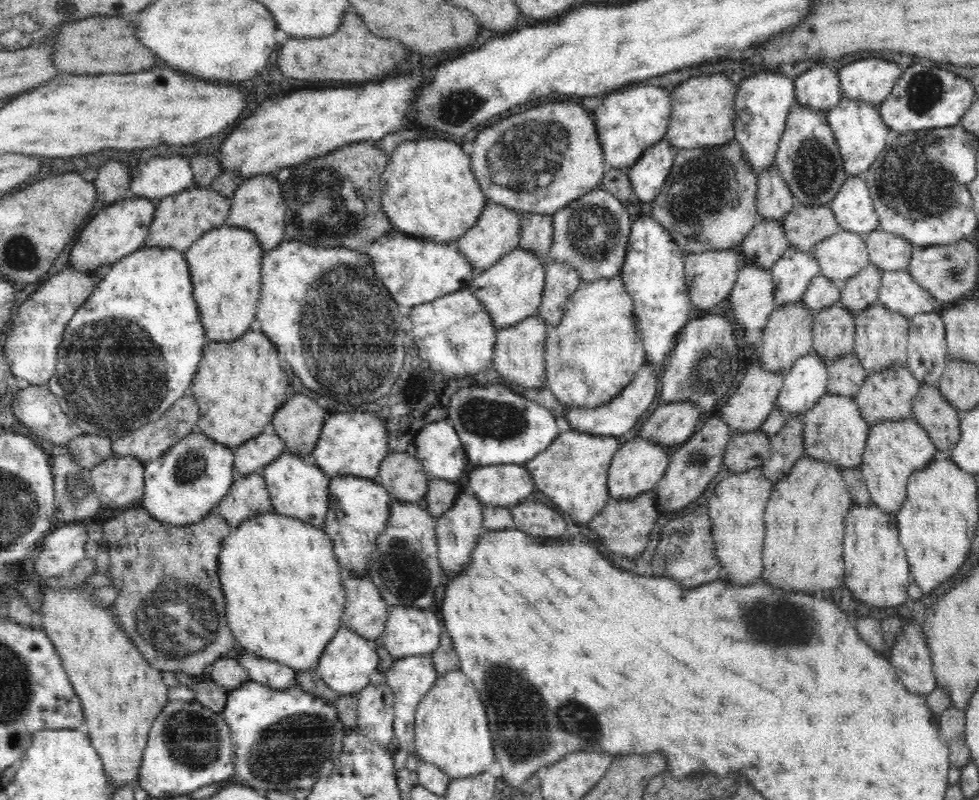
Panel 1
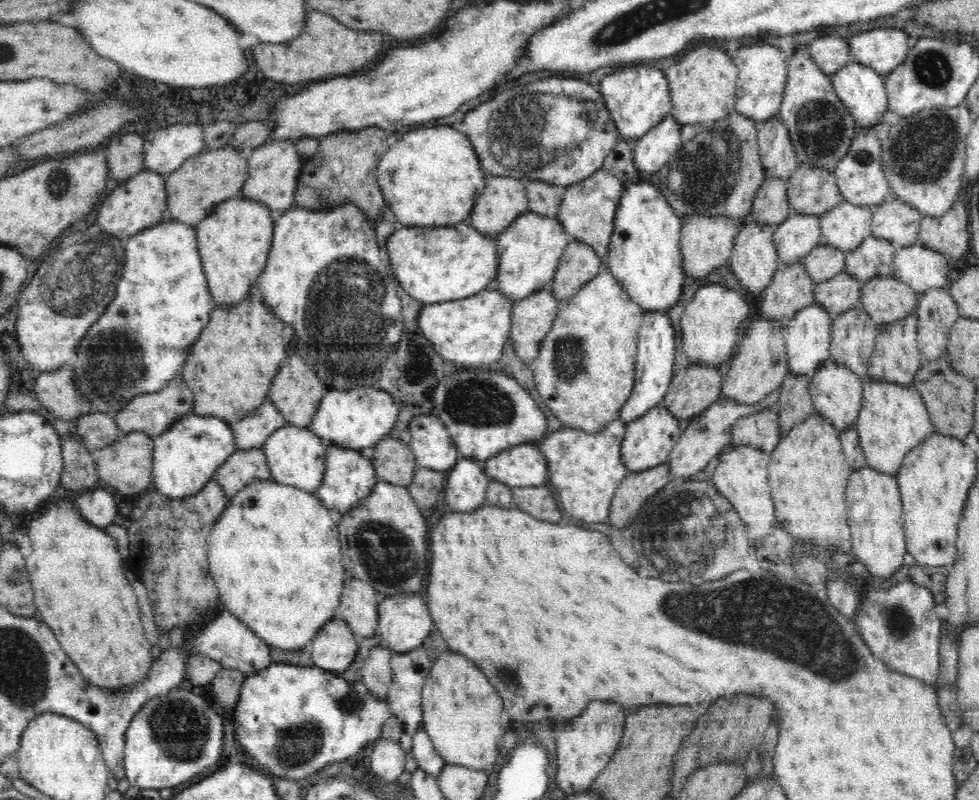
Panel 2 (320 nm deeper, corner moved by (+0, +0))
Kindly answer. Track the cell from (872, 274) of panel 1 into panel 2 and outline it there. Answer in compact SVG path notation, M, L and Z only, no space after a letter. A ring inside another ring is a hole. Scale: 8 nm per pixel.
M867 236L858 248L845 253L844 273L858 279L860 284L877 276L892 275L895 251L890 241Z

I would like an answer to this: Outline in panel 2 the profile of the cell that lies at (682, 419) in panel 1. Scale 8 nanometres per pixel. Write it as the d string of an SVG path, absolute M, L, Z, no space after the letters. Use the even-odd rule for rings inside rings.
M691 364L674 376L661 406L685 424L721 398L722 384L717 366Z

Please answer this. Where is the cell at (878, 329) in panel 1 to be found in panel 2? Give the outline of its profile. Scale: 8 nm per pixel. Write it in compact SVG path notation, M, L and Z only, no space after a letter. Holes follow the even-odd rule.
M877 276L861 284L860 304L880 327L915 313L919 295L896 277Z

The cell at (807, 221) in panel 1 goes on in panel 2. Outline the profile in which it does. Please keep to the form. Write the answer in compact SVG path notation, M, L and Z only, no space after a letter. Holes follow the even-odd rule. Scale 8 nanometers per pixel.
M800 163L785 180L789 207L794 213L818 215L843 201L835 172Z

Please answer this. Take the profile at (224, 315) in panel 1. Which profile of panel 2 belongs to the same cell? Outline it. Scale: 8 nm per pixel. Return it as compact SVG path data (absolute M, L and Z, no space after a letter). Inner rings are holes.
M240 195L222 201L195 226L202 268L216 304L236 304L256 286L273 242L270 212L268 206Z

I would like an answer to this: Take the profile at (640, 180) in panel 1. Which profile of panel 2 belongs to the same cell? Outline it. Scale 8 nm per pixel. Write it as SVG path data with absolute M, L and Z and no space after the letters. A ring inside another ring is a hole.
M668 115L645 135L635 139L634 163L640 172L658 172L677 152L682 142L680 124Z

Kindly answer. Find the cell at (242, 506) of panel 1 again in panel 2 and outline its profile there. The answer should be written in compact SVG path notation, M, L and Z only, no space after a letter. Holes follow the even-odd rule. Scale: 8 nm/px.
M263 447L250 450L236 449L214 474L215 481L224 489L227 500L232 500L247 484L255 480L272 481Z

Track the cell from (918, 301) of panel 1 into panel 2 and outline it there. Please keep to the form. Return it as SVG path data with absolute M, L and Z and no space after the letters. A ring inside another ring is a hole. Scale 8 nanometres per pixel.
M916 244L896 249L892 277L906 283L918 294L930 289L948 287L955 272L946 255Z

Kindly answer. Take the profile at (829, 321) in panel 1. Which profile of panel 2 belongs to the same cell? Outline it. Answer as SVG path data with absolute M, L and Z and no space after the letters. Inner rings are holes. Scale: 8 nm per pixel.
M846 273L837 274L833 279L815 284L815 299L833 320L846 309L860 304L860 281Z

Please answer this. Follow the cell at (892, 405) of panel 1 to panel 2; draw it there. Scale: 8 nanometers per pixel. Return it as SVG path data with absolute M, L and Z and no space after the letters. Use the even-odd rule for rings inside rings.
M910 313L902 320L882 324L875 338L866 376L870 379L876 379L877 382L888 382L899 386L912 385L914 376L923 363L920 349L918 349L918 331L916 328L918 328L918 317L915 313Z

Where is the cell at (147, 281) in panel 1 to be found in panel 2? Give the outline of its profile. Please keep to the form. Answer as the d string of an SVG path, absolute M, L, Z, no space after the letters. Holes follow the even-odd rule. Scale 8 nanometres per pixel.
M168 218L160 224L141 230L123 242L124 270L114 300L86 336L76 346L75 356L67 362L73 368L74 381L80 393L94 405L94 410L114 416L134 396L160 392L182 372L190 347L206 328L210 312L216 308L198 252L196 229Z

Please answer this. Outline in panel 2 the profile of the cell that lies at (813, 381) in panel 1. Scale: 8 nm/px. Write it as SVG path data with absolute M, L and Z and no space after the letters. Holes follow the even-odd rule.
M813 302L801 308L786 322L783 335L792 374L810 377L817 368L830 361L831 321L828 311L822 305Z

